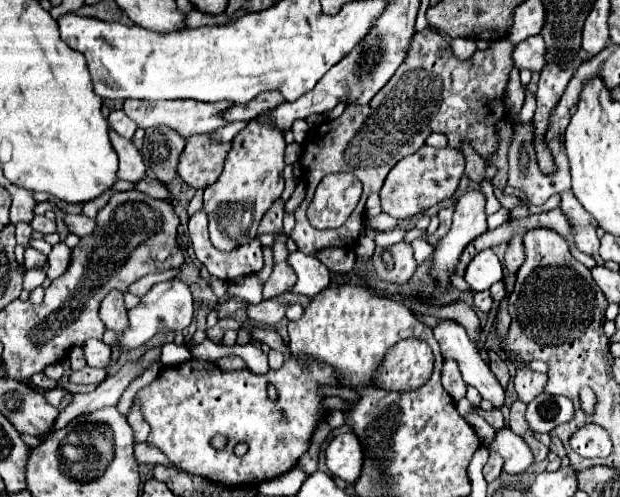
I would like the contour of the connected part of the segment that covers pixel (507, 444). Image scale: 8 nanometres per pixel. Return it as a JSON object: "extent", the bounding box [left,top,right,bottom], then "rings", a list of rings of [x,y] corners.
{"extent":[491,428,535,474],"rings":[[[503,428],[497,432],[493,444],[491,444],[491,450],[499,452],[501,458],[505,460],[505,474],[523,474],[529,466],[535,464],[535,458],[533,458],[533,452],[531,448],[527,446],[527,442],[513,434],[509,428]]]}

